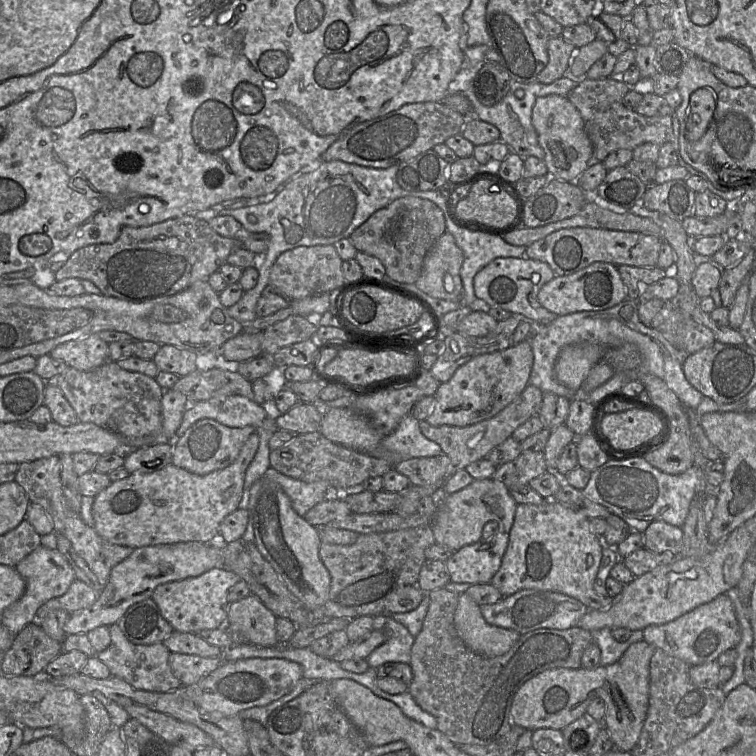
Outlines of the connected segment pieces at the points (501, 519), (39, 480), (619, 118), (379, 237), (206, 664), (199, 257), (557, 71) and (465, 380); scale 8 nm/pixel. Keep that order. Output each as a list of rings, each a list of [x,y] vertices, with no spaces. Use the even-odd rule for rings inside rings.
[[[492,478],[474,479],[465,488],[447,494],[439,503],[432,521],[432,531],[435,544],[445,546],[452,550],[473,544],[482,539],[482,529],[489,521],[498,523],[498,531],[506,533],[506,545],[514,522],[517,502],[511,496],[509,489],[500,481]]]
[[[54,455],[31,462],[19,464],[15,482],[26,492],[30,503],[42,506],[53,520],[54,532],[65,536],[72,544],[73,549],[97,576],[98,581],[104,586],[110,577],[114,566],[130,556],[134,550],[129,546],[112,544],[100,537],[94,528],[88,526],[81,515],[75,512],[67,503],[61,482],[61,461]]]
[[[611,76],[605,79],[590,79],[586,77],[568,94],[567,98],[580,111],[584,120],[586,133],[593,145],[594,156],[602,163],[610,153],[619,149],[632,151],[635,147],[644,143],[654,143],[661,146],[667,142],[672,143],[679,156],[680,124],[678,119],[674,114],[648,117],[627,108],[624,106],[623,99],[630,90],[632,90],[631,87],[622,82],[619,77]]]
[[[406,196],[374,212],[349,239],[358,251],[378,258],[389,278],[399,283],[414,284],[421,274],[427,252],[446,231],[444,212],[434,202]]]
[[[171,653],[169,663],[174,675],[181,681],[182,685],[189,686],[217,669],[223,663],[223,656],[205,658],[198,655]]]
[[[192,215],[171,218],[143,227],[125,227],[113,243],[92,244],[71,253],[64,265],[55,272],[57,281],[66,278],[90,280],[101,293],[133,303],[172,296],[197,281],[207,281],[219,267],[227,263],[228,256],[242,247],[242,241],[218,234],[205,220]]]
[[[562,36],[550,37],[547,48],[549,60],[538,75],[538,82],[544,84],[550,84],[566,74],[570,61],[578,49],[566,42]]]
[[[527,340],[504,350],[484,353],[461,365],[452,377],[440,383],[434,398],[435,406],[425,419],[433,426],[469,426],[489,419],[519,396],[529,384],[534,354]]]

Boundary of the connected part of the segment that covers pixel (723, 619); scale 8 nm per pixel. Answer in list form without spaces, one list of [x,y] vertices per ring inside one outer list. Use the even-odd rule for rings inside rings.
[[[726,593],[699,605],[682,616],[660,625],[649,625],[643,630],[644,640],[690,666],[717,661],[724,651],[735,648],[741,640],[741,629],[734,605]]]

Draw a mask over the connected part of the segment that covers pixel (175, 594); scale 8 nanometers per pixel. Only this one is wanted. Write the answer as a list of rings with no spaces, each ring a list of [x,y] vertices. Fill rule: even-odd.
[[[213,568],[196,577],[161,584],[151,598],[174,630],[198,635],[203,630],[223,628],[227,623],[228,593],[240,579],[238,574],[229,569]]]

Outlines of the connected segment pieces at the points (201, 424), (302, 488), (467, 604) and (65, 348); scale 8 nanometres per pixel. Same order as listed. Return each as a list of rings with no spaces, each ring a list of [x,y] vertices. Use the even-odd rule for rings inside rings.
[[[200,419],[172,442],[172,464],[197,475],[207,475],[222,470],[237,459],[241,448],[253,433],[256,433],[256,428],[253,426],[231,428],[213,419]]]
[[[271,467],[266,471],[265,475],[280,485],[289,497],[293,509],[301,517],[305,517],[311,508],[325,500],[324,494],[331,486],[328,481],[302,482],[288,477]]]
[[[465,592],[459,594],[454,624],[466,646],[486,657],[503,655],[521,636],[515,630],[487,623],[480,611],[480,605]]]
[[[98,334],[62,343],[49,354],[80,371],[90,371],[110,361],[109,343]]]

